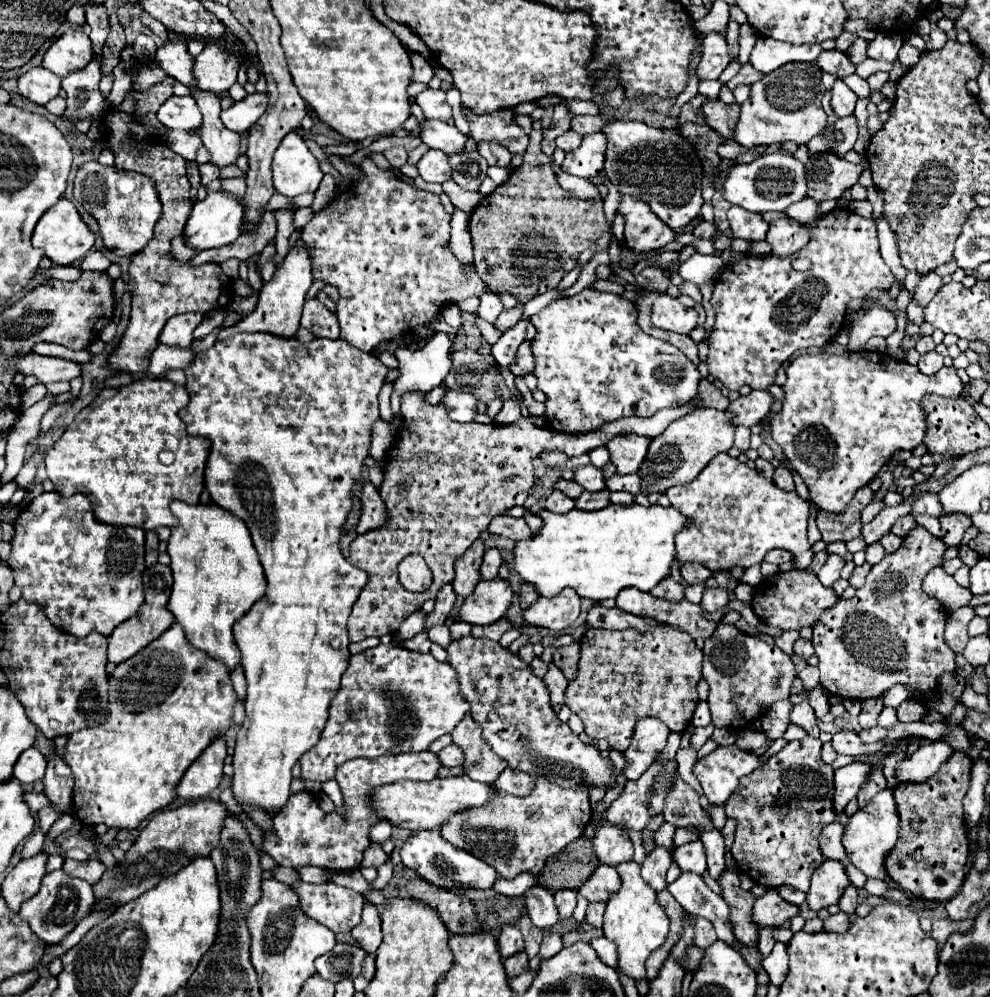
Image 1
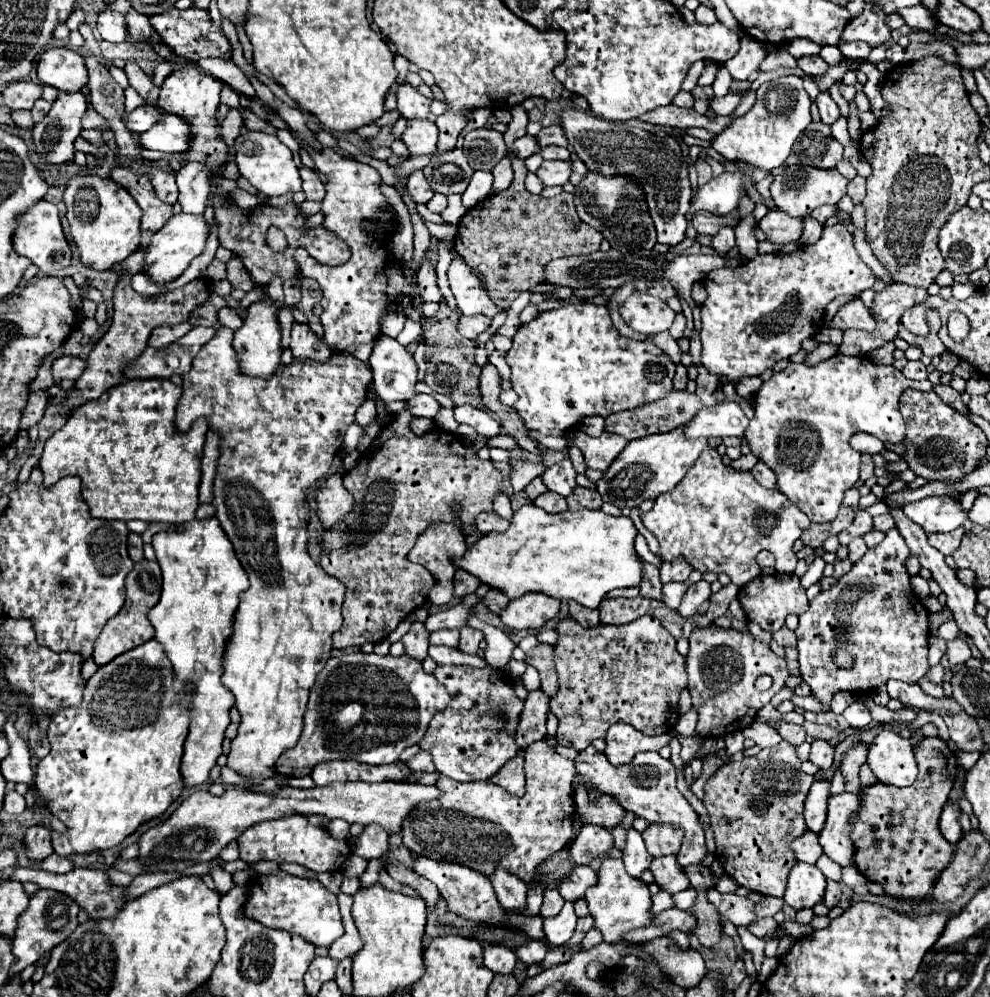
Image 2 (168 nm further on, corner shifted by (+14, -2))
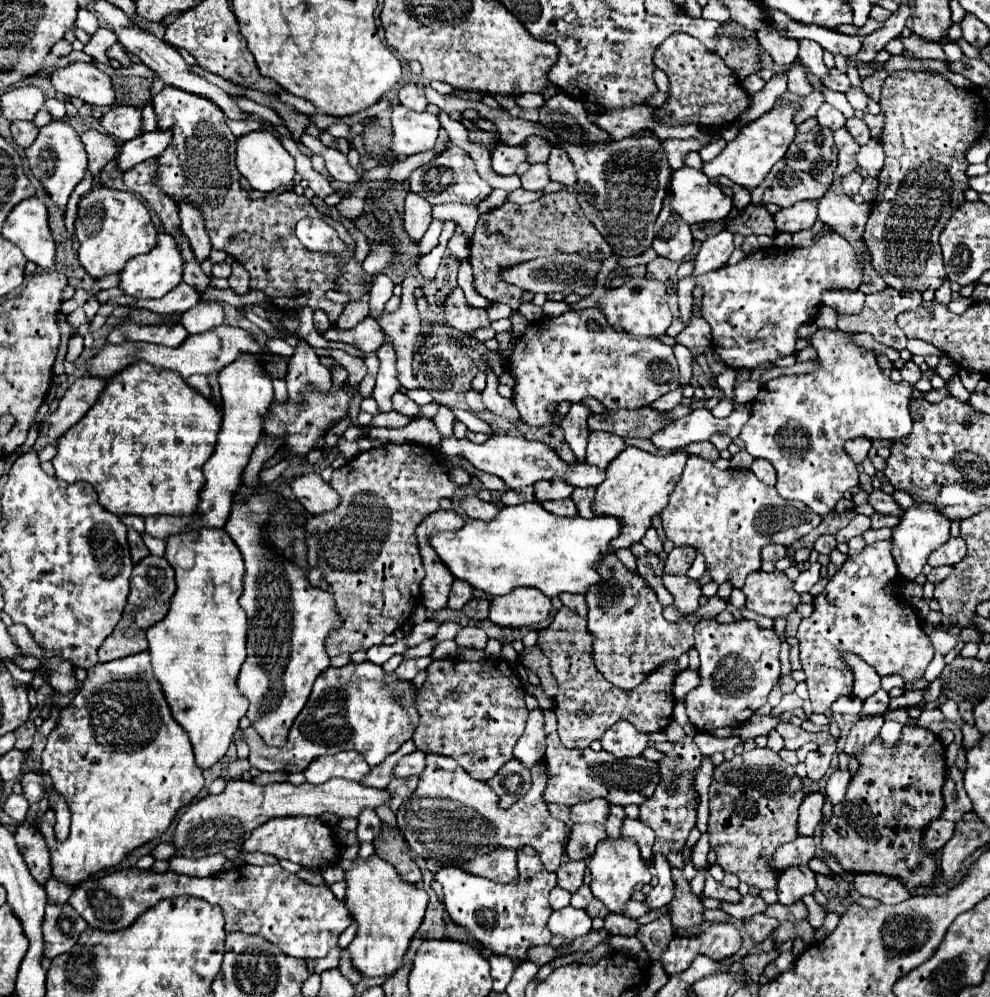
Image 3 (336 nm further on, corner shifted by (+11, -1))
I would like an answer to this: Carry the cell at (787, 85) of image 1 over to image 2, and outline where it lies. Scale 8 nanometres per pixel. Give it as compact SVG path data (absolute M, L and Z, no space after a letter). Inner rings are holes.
M786 74L760 84L760 88L756 90L754 106L744 116L732 120L732 124L712 140L712 148L722 156L726 156L728 160L744 160L764 170L774 170L782 166L790 156L794 140L812 122L810 120L812 102L802 82L804 80L800 76Z

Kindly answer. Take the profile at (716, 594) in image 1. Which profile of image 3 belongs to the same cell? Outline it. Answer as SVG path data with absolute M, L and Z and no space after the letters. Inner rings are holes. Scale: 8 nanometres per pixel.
M663 573L663 585L675 597L673 605L681 615L693 613L697 609L699 597L701 597L701 587L699 587L697 581L689 579L687 575L667 575L667 573Z

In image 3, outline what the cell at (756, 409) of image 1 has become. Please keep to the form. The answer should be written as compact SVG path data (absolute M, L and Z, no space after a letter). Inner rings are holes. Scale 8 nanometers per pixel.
M743 407L733 411L727 419L717 419L707 409L695 409L675 423L669 423L661 433L651 437L657 449L683 449L695 441L707 441L713 433L727 433L737 437L749 419L749 409Z

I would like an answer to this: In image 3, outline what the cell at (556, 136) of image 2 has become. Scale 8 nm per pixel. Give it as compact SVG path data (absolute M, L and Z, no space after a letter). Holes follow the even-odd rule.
M533 135L533 137L527 137L521 147L527 151L527 161L529 163L547 163L547 157L551 153L551 145L547 145L541 137Z

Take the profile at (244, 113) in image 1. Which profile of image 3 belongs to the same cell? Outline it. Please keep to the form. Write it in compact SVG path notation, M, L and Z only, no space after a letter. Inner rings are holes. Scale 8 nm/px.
M151 131L151 133L139 135L131 141L125 141L125 145L121 147L121 153L117 157L117 169L121 173L125 173L147 159L159 157L163 153L163 149L169 145L169 141L171 141L169 131Z

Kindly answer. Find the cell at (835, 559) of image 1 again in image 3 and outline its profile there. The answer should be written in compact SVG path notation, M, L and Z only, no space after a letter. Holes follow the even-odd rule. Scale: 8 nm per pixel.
M813 563L807 571L803 571L799 575L799 579L793 583L793 589L797 593L807 593L819 581L819 569L821 569L821 565L819 563Z

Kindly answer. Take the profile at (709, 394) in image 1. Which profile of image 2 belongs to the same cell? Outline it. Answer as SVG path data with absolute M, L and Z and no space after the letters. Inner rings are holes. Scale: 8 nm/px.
M674 390L658 402L650 402L650 404L644 404L644 406L634 408L634 410L610 414L606 418L606 430L616 432L616 434L624 436L626 440L636 440L636 438L644 438L644 436L650 436L650 434L656 434L656 432L670 432L674 428L680 428L686 422L690 422L690 418L694 418L694 414L698 414L700 408L704 408L704 404L702 404L702 400L698 398L696 392Z

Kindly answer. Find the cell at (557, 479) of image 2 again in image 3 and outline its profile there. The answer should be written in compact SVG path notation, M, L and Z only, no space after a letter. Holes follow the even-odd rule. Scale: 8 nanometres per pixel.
M553 479L553 481L537 481L533 485L535 489L535 501L543 503L543 501L557 501L557 499L567 499L573 493L573 487L567 485L561 479Z

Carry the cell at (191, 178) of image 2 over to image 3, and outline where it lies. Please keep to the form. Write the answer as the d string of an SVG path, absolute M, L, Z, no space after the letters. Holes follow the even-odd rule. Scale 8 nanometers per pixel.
M183 201L179 205L179 217L181 217L181 229L183 229L183 233L187 235L187 239L191 243L191 249L195 253L195 259L199 263L203 263L209 257L211 241L207 237L207 231L205 231L203 219L201 219L201 213L195 207L191 207L187 201Z

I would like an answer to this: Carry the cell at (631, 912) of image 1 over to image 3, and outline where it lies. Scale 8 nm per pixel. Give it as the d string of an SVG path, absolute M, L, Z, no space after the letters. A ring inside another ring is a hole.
M605 839L601 841L601 845L597 845L593 857L587 861L587 867L593 875L593 881L591 881L591 891L593 895L603 901L607 905L607 909L611 913L621 913L625 903L631 899L631 893L633 893L633 887L635 883L639 881L651 881L651 873L649 869L645 867L641 855L639 855L639 849L637 849L637 843L633 839Z

